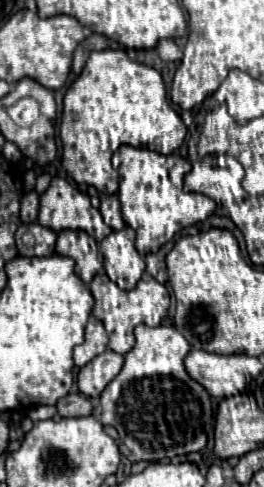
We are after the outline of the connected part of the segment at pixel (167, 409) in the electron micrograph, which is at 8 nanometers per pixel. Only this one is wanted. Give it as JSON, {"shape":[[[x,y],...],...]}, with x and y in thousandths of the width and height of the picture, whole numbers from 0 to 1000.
{"shape":[[[538,665],[515,669],[508,686],[515,710],[470,731],[455,768],[394,797],[379,830],[356,838],[364,862],[447,883],[492,924],[500,953],[758,928],[811,883],[811,854],[788,805],[697,760],[720,706],[659,669],[568,674]]]}

